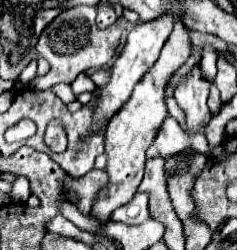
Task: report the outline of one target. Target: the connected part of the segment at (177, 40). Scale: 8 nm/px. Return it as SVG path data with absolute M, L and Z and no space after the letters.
M182 16L176 18L174 22L174 30L170 34L170 38L166 40L160 58L156 60L156 64L144 74L144 78L136 84L130 100L114 114L112 122L108 124L106 130L106 154L108 154L108 178L110 184L108 188L104 188L104 192L100 192L98 200L96 200L96 208L92 208L92 216L106 222L108 216L122 204L126 204L128 200L132 200L132 196L136 194L136 188L144 176L144 164L146 164L146 150L148 146L154 142L162 122L168 118L168 108L166 108L166 86L172 78L172 74L190 58L192 54L192 42L190 42L190 28L182 22Z

